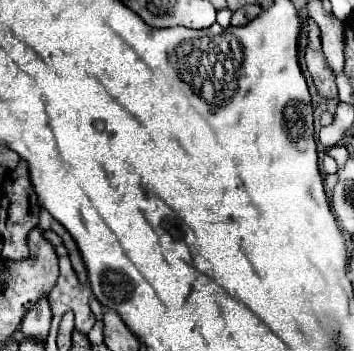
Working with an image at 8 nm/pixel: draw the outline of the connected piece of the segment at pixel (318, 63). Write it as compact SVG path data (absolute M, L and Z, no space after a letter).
M308 18L308 48L304 54L306 60L306 68L314 80L314 86L318 90L320 96L324 98L336 98L336 76L330 70L324 54L322 54L322 46L320 46L320 28L316 26L314 20Z

